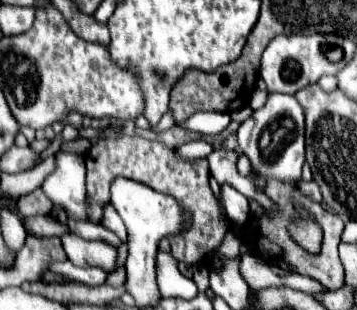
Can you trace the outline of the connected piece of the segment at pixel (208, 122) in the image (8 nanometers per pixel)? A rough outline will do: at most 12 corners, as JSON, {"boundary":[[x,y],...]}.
{"boundary":[[197,112],[177,126],[219,134],[231,122],[229,114]]}

